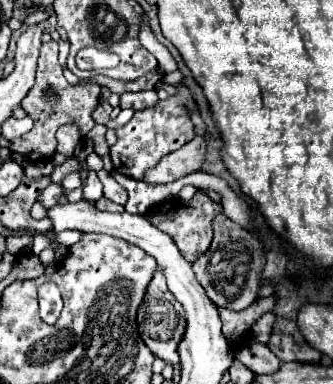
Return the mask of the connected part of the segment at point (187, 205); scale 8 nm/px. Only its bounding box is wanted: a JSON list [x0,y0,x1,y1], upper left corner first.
[144,191,220,263]

